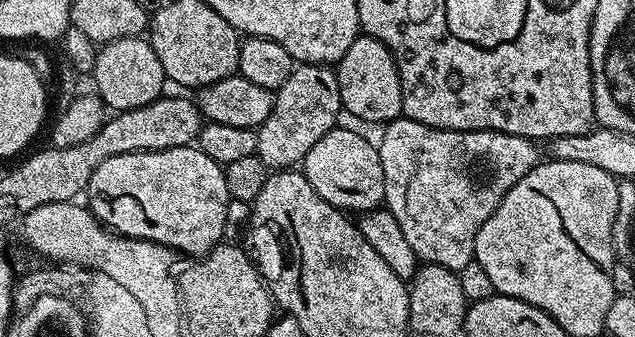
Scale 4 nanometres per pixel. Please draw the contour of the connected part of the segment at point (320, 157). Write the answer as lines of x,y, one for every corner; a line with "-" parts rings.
337,128
326,132
310,152
306,152
302,173
310,180
310,188
331,206
345,212
379,210
384,206
386,180
382,160
375,141
367,142
356,130

